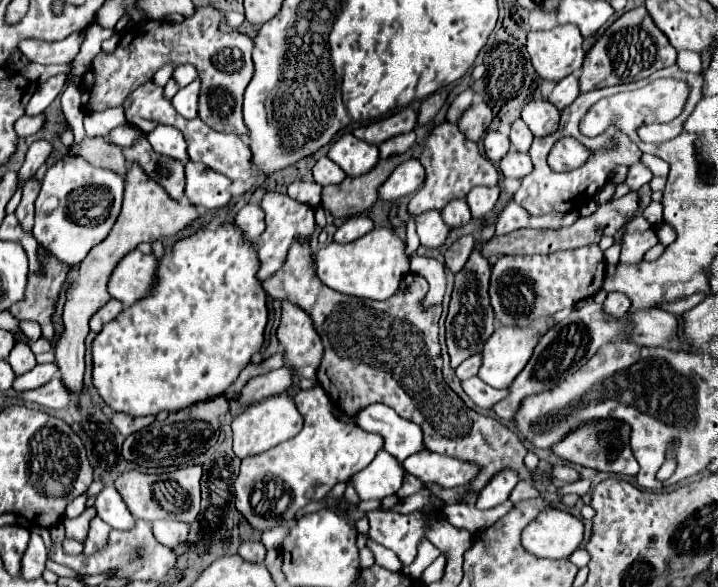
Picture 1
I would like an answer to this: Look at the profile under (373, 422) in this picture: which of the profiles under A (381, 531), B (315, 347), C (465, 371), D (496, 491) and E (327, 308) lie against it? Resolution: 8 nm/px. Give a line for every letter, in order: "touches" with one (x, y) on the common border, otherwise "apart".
A: apart
B: apart
C: apart
D: apart
E: touches (385, 405)

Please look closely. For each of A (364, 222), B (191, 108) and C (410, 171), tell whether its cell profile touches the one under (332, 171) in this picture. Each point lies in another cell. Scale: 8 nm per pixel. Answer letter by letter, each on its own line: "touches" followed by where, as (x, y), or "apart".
A: apart
B: apart
C: apart

